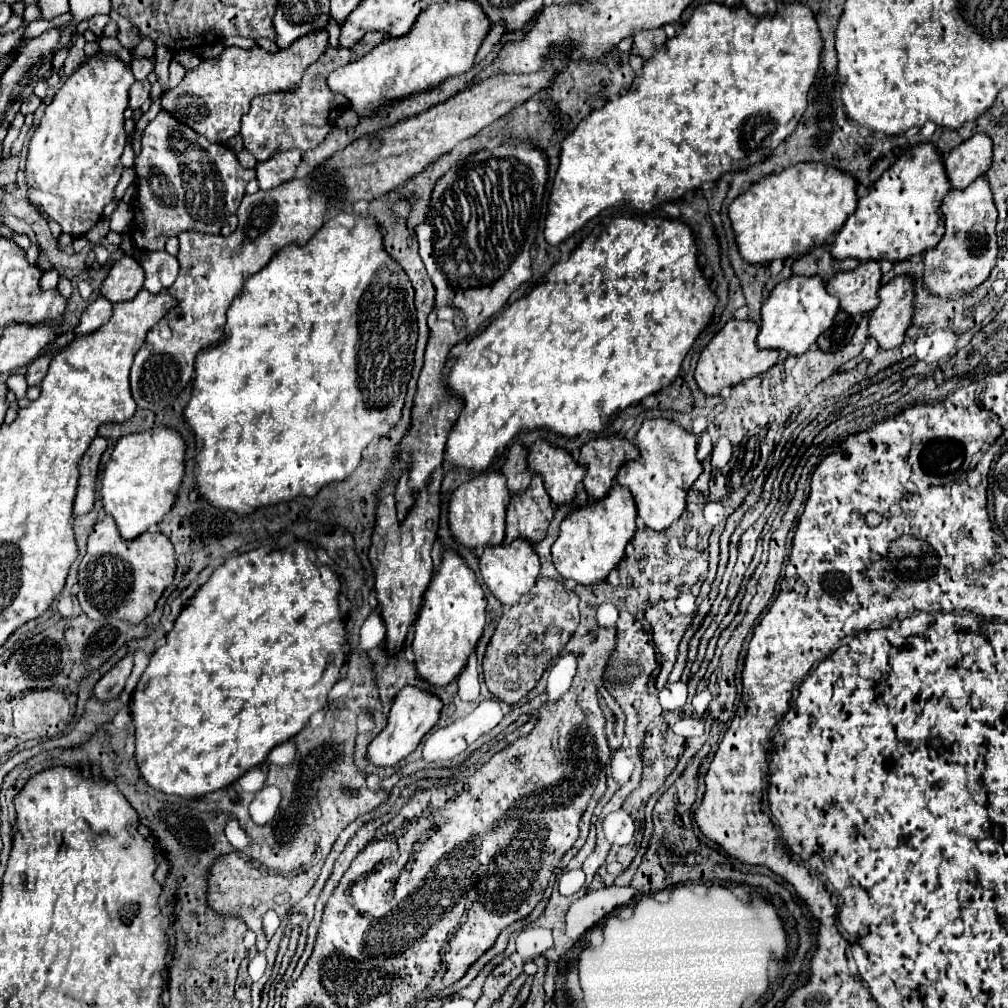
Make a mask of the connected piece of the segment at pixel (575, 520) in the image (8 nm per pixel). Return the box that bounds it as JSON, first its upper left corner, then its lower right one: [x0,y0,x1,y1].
[552,484,636,584]

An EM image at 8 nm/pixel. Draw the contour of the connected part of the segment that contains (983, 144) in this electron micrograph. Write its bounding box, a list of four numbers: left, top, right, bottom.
[946,134,994,188]

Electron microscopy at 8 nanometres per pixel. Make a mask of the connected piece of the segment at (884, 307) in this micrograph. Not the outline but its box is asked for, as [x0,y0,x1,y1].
[870,276,914,350]

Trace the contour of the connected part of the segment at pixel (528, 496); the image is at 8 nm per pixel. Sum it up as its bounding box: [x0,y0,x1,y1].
[504,476,554,544]

